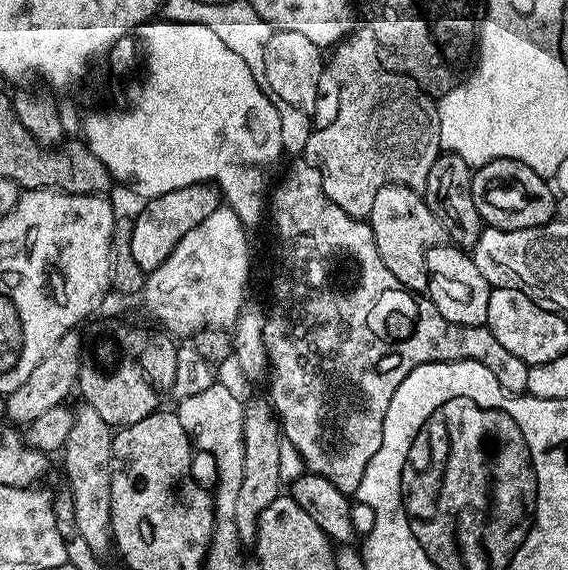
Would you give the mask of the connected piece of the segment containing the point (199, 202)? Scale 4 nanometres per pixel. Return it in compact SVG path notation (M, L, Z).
M195 183L182 189L174 189L174 193L162 193L147 200L143 206L140 216L135 216L134 219L130 252L147 273L158 269L158 265L162 265L162 261L166 261L166 257L174 253L178 241L182 241L182 237L186 237L186 233L190 233L194 225L202 225L202 221L206 221L210 213L222 206L222 195L211 183Z

